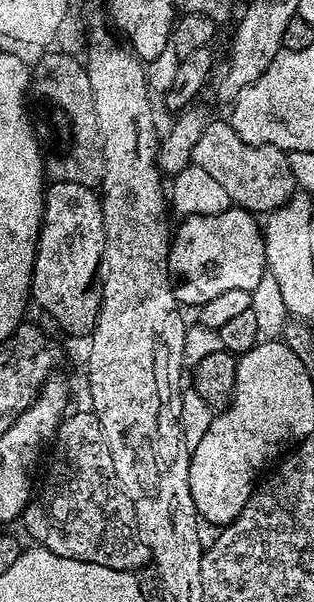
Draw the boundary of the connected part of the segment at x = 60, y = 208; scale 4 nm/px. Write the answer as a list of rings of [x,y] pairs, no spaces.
[[[78,182],[49,183],[44,194],[44,225],[40,228],[40,241],[36,247],[32,271],[31,299],[43,306],[47,319],[53,320],[64,332],[72,336],[91,337],[100,313],[100,264],[104,261],[104,215],[100,196],[93,189]]]

